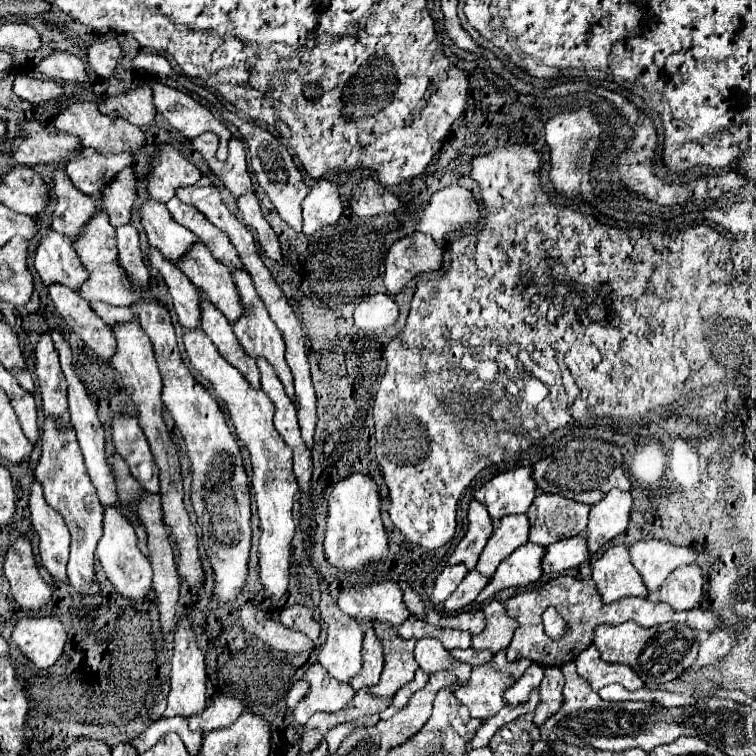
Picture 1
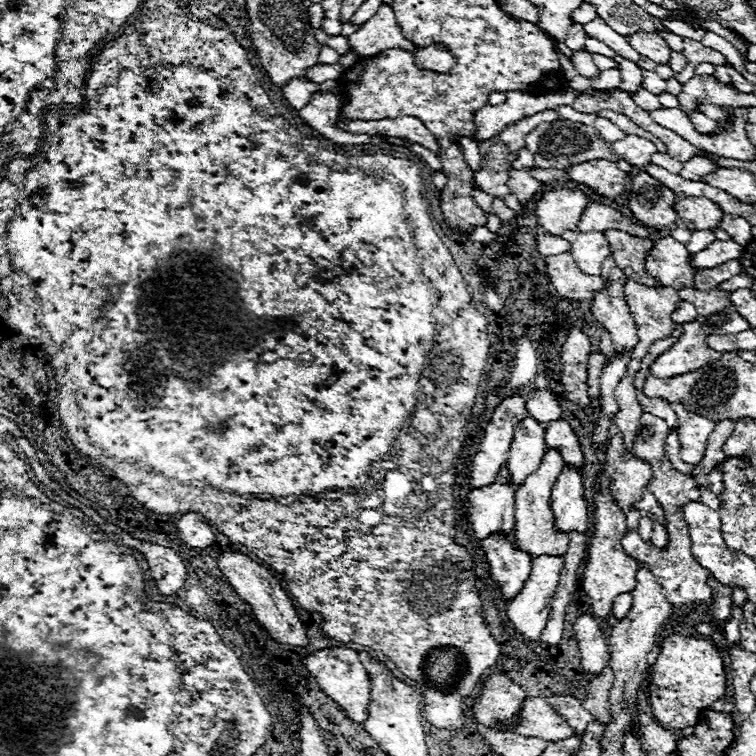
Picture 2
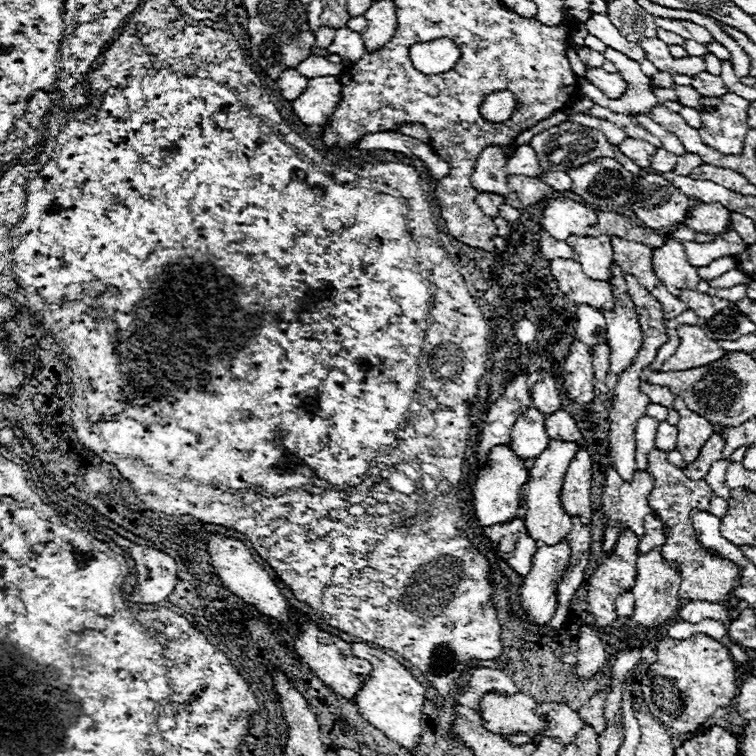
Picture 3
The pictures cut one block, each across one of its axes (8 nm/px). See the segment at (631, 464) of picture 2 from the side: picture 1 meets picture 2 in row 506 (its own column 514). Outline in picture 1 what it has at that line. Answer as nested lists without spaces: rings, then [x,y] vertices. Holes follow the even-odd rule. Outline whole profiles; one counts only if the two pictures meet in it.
[[[488,602],[484,604],[484,616],[486,616],[486,628],[478,634],[472,636],[472,648],[474,650],[490,650],[492,654],[506,650],[512,642],[514,630],[516,630],[516,620],[506,614],[506,608],[502,602]]]

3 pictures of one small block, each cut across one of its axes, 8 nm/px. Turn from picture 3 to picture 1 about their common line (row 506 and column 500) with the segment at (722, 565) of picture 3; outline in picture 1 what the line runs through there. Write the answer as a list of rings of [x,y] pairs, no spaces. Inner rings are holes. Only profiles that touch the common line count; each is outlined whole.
[[[496,654],[490,664],[474,666],[470,680],[466,686],[456,688],[454,696],[468,706],[472,718],[486,720],[504,706],[504,692],[516,684],[530,664],[532,662],[526,658],[508,662],[506,656]]]

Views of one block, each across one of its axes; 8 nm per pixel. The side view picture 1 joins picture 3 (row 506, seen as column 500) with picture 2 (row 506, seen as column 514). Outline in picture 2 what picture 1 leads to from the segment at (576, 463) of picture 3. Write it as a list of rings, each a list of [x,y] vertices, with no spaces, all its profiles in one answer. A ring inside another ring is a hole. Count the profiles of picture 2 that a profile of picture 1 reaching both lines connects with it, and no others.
[[[564,468],[552,486],[550,506],[554,510],[554,526],[562,532],[588,532],[588,508],[582,490],[582,476]]]

